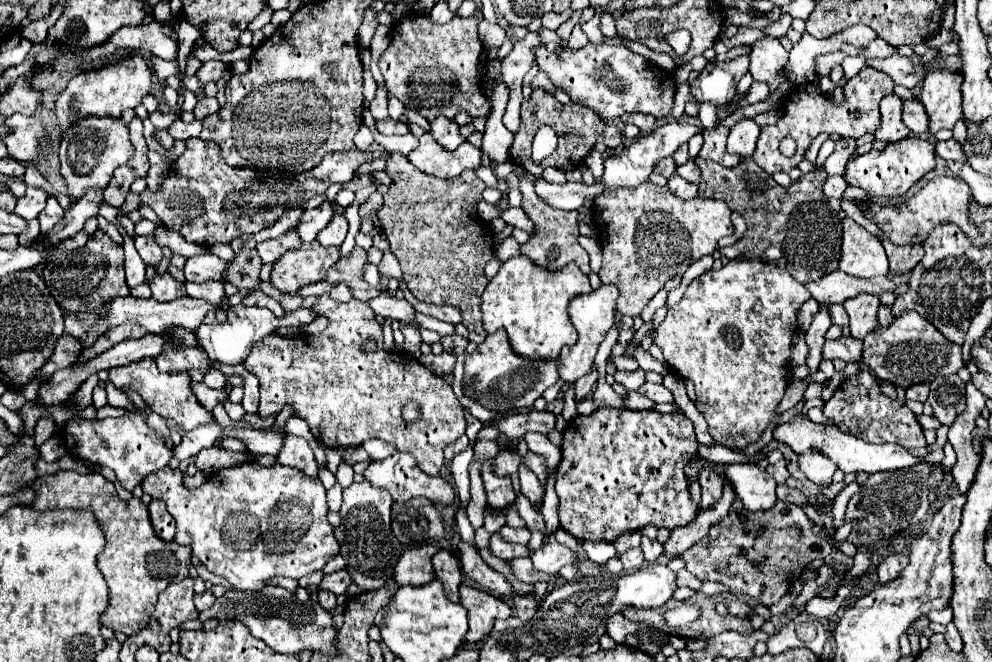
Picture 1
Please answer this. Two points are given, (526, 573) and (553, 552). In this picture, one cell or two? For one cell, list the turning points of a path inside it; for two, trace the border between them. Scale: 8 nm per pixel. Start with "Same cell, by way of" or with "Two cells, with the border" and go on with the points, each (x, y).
Two cells, with the border (531, 557), (533, 567), (536, 570), (538, 570), (538, 572), (549, 574), (550, 576), (555, 576), (557, 578)

